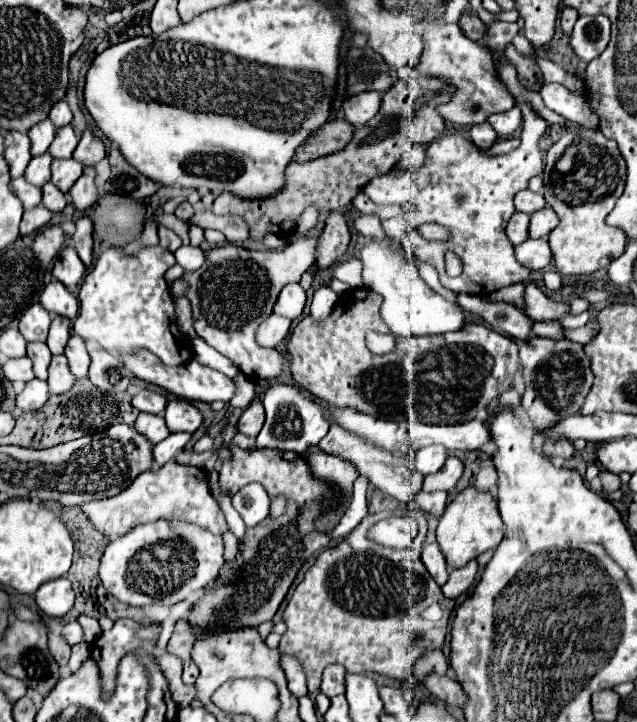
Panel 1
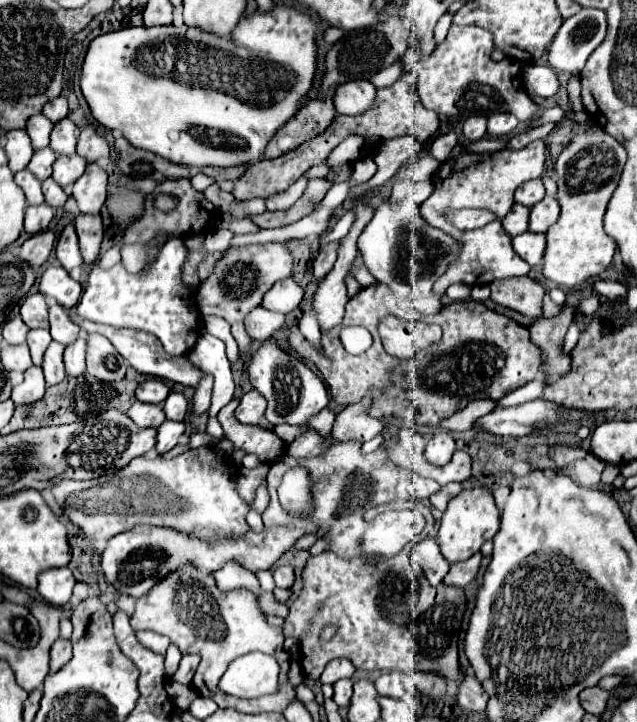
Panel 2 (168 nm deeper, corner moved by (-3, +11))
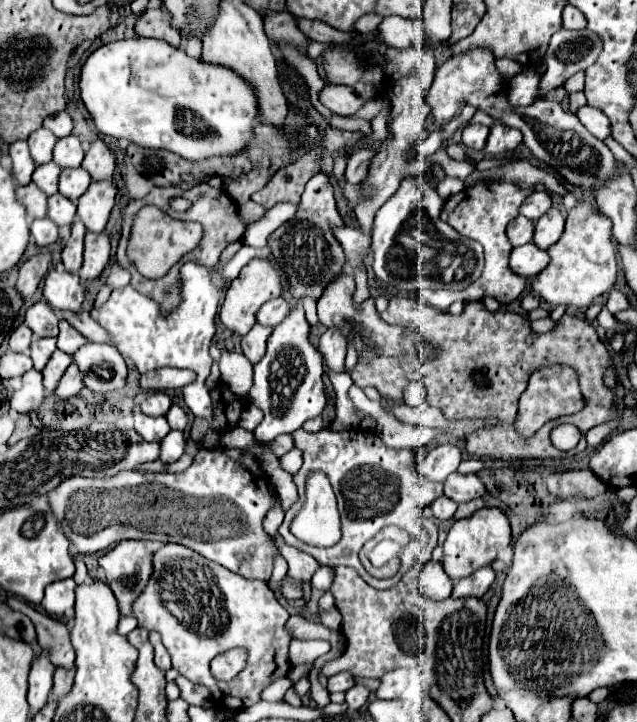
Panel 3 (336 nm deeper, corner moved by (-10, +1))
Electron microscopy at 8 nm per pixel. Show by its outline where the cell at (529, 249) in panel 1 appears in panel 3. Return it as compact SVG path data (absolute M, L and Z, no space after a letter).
M534 243L514 247L510 255L510 269L514 269L514 273L524 275L528 279L534 279L548 263L550 263L548 251L536 247Z

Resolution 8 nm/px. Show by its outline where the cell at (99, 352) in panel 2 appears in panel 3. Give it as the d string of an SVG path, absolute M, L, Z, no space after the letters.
M86 343L76 351L74 361L78 363L84 385L90 391L116 391L126 385L126 363L124 357L112 345Z

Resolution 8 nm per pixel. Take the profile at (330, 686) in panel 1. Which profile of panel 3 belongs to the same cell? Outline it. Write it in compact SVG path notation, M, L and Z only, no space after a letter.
M342 671L338 675L332 675L328 677L328 685L326 689L330 693L336 693L336 691L348 691L350 687L354 687L354 675L350 671Z

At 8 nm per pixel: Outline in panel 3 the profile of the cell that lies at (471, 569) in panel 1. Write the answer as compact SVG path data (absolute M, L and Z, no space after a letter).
M490 565L474 571L472 575L460 579L454 583L454 591L452 591L452 597L482 597L488 587L492 585L494 581L494 569Z

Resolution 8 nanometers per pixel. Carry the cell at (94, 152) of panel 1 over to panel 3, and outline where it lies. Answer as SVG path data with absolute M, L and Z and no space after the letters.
M96 139L84 161L82 161L82 167L92 175L94 181L100 181L100 179L112 179L114 175L114 167L116 167L116 161L114 161L114 155L112 151L104 145L102 139Z

